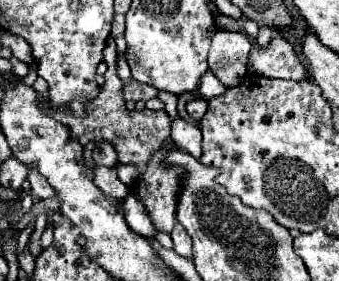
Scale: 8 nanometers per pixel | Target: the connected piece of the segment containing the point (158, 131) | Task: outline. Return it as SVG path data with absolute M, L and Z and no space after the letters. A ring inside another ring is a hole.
M113 38L107 40L103 50L103 60L107 65L105 84L101 86L101 96L97 96L97 100L93 100L93 104L89 104L89 116L85 120L77 120L73 116L67 116L67 112L53 112L53 116L55 116L55 120L67 124L71 128L71 136L81 140L83 146L89 142L101 142L101 140L111 142L119 154L119 162L131 164L137 168L139 174L143 174L145 166L149 164L153 154L159 150L159 146L171 142L171 136L169 136L171 118L165 110L153 112L147 108L141 112L135 110L135 112L127 114L125 100L123 100L123 82L117 76L117 52Z

